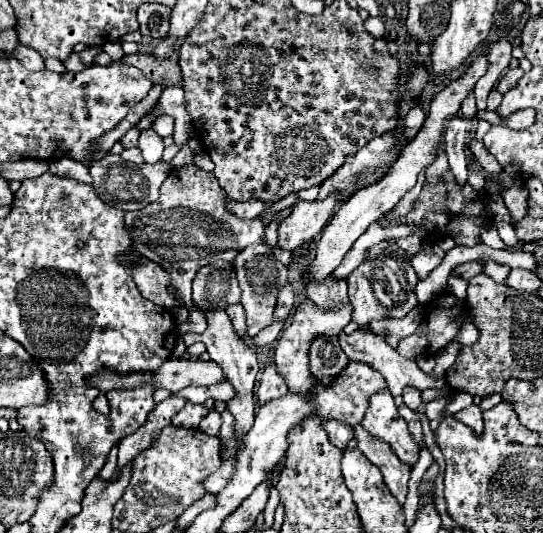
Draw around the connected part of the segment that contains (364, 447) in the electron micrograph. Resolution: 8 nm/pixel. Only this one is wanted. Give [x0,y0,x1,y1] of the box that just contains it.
[354,423,410,505]

